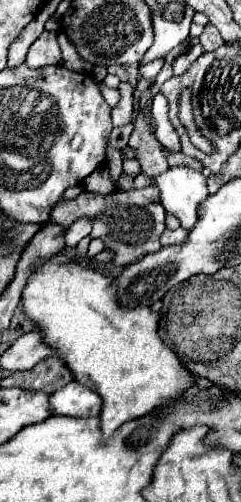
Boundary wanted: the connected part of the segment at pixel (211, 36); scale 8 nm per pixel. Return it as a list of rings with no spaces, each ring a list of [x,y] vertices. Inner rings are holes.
[[[207,25],[205,31],[203,31],[203,35],[199,37],[199,41],[201,41],[201,45],[203,45],[205,51],[215,51],[217,47],[221,47],[225,43],[223,37],[221,37],[221,33],[219,33],[219,29],[215,25]]]

